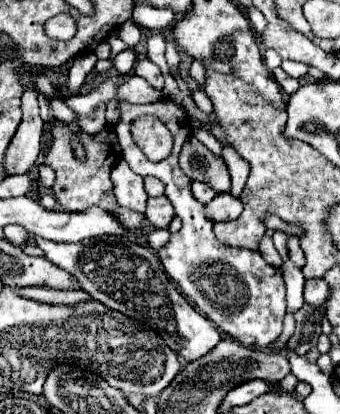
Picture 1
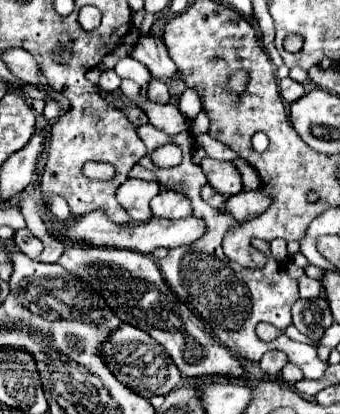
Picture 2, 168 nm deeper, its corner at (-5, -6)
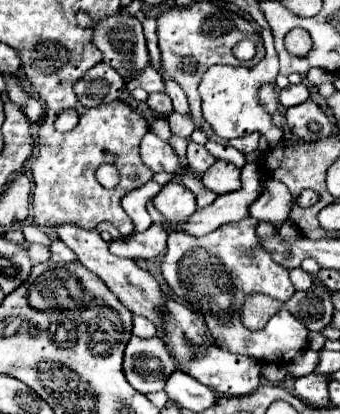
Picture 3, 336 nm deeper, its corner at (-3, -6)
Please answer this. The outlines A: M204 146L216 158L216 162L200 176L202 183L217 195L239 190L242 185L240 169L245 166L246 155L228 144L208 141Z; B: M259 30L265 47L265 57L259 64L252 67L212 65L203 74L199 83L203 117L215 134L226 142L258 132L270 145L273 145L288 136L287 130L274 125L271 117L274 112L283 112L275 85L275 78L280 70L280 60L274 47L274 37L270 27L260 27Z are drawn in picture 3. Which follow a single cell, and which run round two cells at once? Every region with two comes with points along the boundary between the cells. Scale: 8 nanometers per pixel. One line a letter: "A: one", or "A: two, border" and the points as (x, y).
A: two, border (216, 159), (230, 161), (240, 168)
B: two, border (274, 85), (265, 84), (257, 92), (259, 104), (271, 114)

